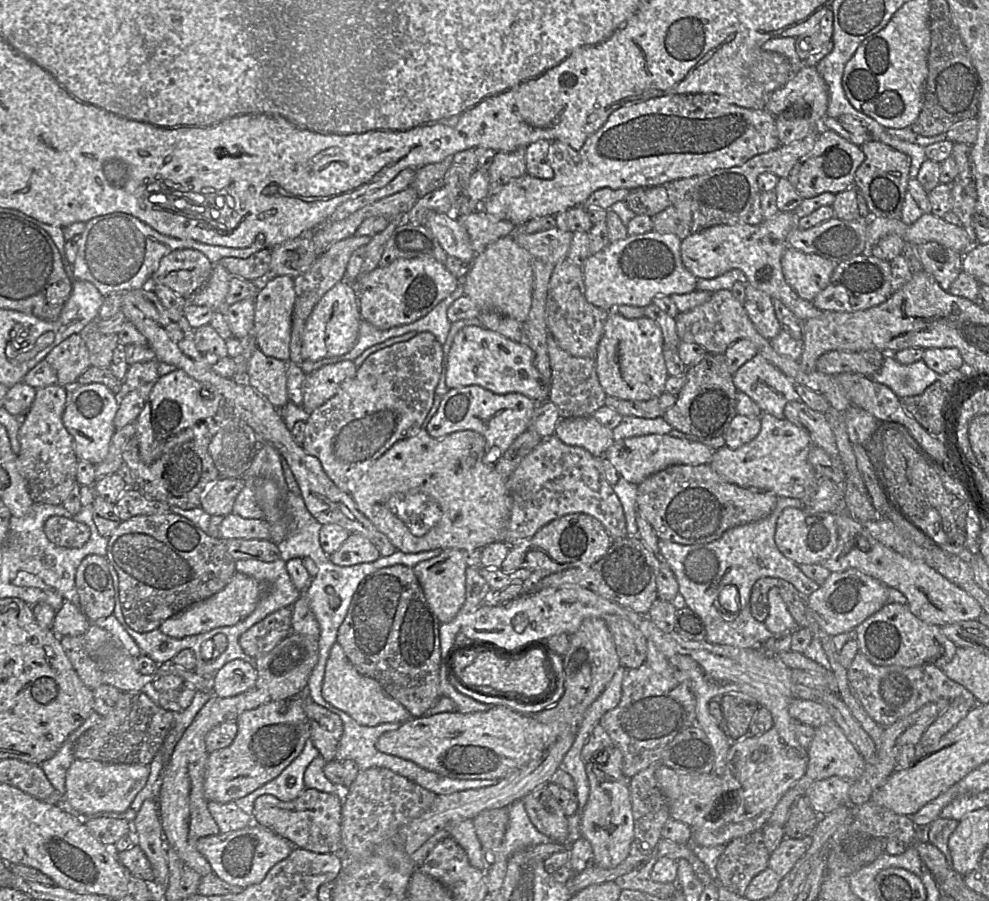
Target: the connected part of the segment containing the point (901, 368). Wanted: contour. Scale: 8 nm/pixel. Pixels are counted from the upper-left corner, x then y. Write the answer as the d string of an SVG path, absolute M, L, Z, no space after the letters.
M885 353L882 367L871 376L875 382L890 388L900 399L922 394L939 377L923 360L903 365L893 357L893 353Z

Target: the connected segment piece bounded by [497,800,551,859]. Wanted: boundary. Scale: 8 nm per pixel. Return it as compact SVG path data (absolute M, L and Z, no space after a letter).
M522 800L510 804L508 814L507 830L501 845L497 849L503 852L508 859L522 849L551 843L550 838L539 832L532 824Z

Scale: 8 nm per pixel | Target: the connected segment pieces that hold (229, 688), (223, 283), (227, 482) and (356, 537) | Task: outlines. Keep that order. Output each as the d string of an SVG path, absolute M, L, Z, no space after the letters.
M241 659L226 663L212 678L212 693L219 698L236 696L254 687L257 680L254 664Z
M214 264L212 273L207 282L187 298L189 303L198 306L207 306L214 310L224 310L226 297L229 291L229 284L233 276L220 264Z
M243 478L219 479L204 492L200 507L211 516L231 514L236 497L243 487Z
M350 533L341 547L329 555L331 562L339 566L373 562L380 557L375 545L358 533Z

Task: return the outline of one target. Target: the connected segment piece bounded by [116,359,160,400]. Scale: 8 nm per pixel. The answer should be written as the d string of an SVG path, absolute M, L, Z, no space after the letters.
M154 359L130 365L123 380L123 388L116 394L118 398L123 398L129 391L135 391L146 400L160 377L159 363L158 359Z

